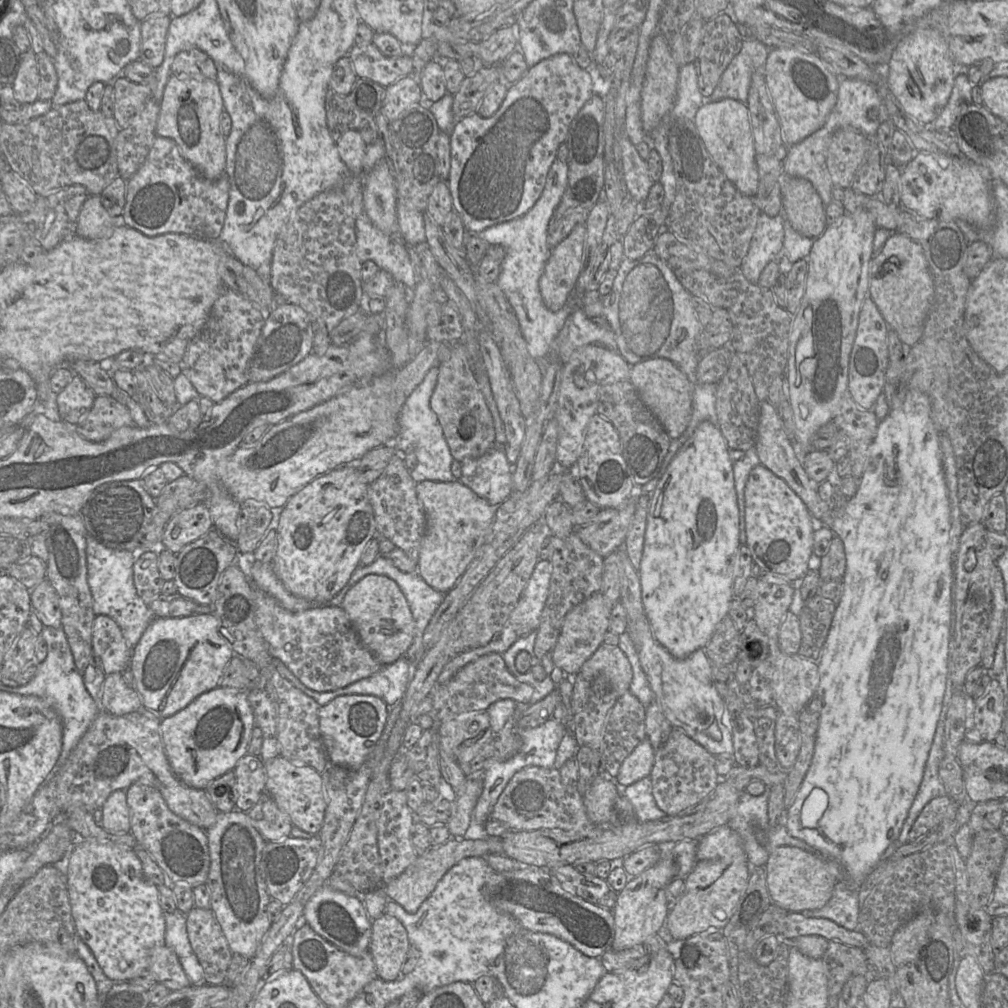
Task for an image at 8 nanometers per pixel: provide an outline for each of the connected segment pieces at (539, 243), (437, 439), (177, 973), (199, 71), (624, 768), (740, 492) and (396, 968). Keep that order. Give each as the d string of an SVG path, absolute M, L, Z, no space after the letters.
M557 158L553 162L553 164L551 165L551 167L549 169L549 172L548 172L547 178L546 178L546 182L545 182L545 186L544 186L544 189L543 189L539 199L537 200L537 202L534 204L534 206L526 214L524 214L521 217L515 218L513 220L509 220L509 221L506 221L506 222L502 222L502 223L493 225L489 228L483 230L481 233L477 234L477 235L480 236L480 238L485 240L489 245L500 245L505 249L505 257L501 262L501 265L500 265L501 269L500 269L499 276L496 280L496 284L504 292L506 298L508 299L509 303L513 307L514 312L515 312L517 319L518 319L518 322L519 322L521 333L522 333L522 335L523 335L523 337L524 337L524 339L527 343L528 351L529 351L530 355L536 360L547 360L548 361L548 359L549 359L548 356L550 354L552 354L552 352L554 350L554 341L555 341L556 337L558 336L559 332L561 331L566 319L572 314L572 306L568 306L568 301L565 304L565 306L562 309L560 309L559 311L553 312L553 311L549 310L543 302L541 292L540 292L540 289L539 289L539 279L540 279L540 277L541 277L541 275L544 271L544 267L545 267L546 261L547 261L547 259L550 255L550 250L551 250L549 248L548 244L547 244L547 241L548 241L548 232L547 232L548 224L549 224L549 221L551 220L551 217L553 216L556 208L558 207L558 205L559 205L559 203L562 199L563 194L565 193L565 191L567 189L567 185L568 185L568 164L565 163L565 162L562 162L561 160L559 160Z
M437 366L431 368L423 381L409 395L398 417L398 432L390 443L400 454L415 453L417 464L409 473L416 483L426 480L437 482L456 480L451 473L451 464L454 458L451 455L437 415L430 406L430 399L437 383L438 374Z
M166 945L152 951L149 969L157 982L165 985L170 991L180 990L192 985L177 954Z
M198 48L179 52L172 62L171 73L196 79L217 79L217 70L213 59Z
M647 738L643 739L622 762L614 780L621 785L629 786L642 778L649 777L655 752L650 741Z
M755 448L747 450L742 459L733 463L734 485L739 509L739 542L741 545L746 544L744 497L745 485L751 470L759 464L761 463Z
M383 915L373 920L371 926L372 926L372 935L369 946L369 953L372 956L373 961L375 963L377 977L384 981L395 981L400 976L406 976L401 975L401 968L406 958L406 954L409 950L410 942L404 926L398 919L390 915Z

